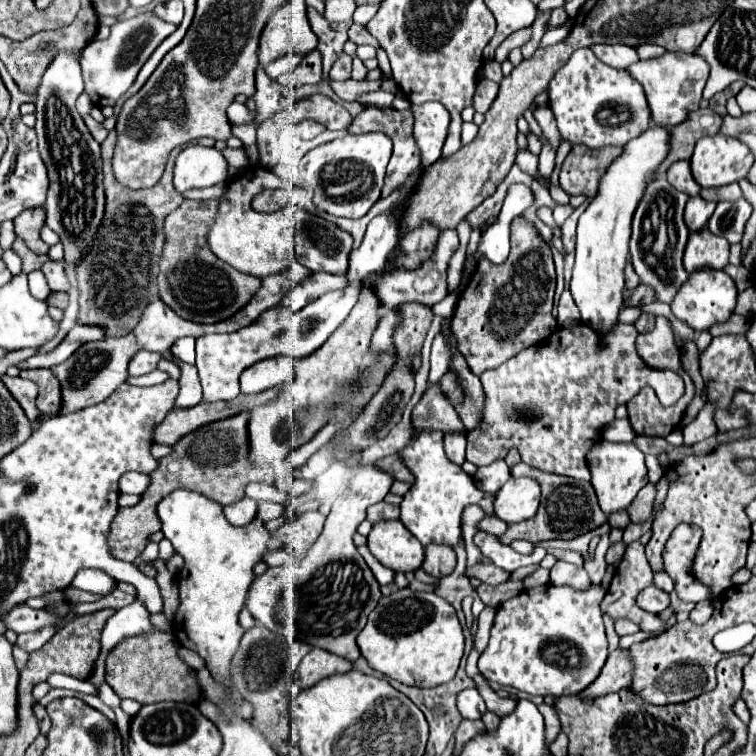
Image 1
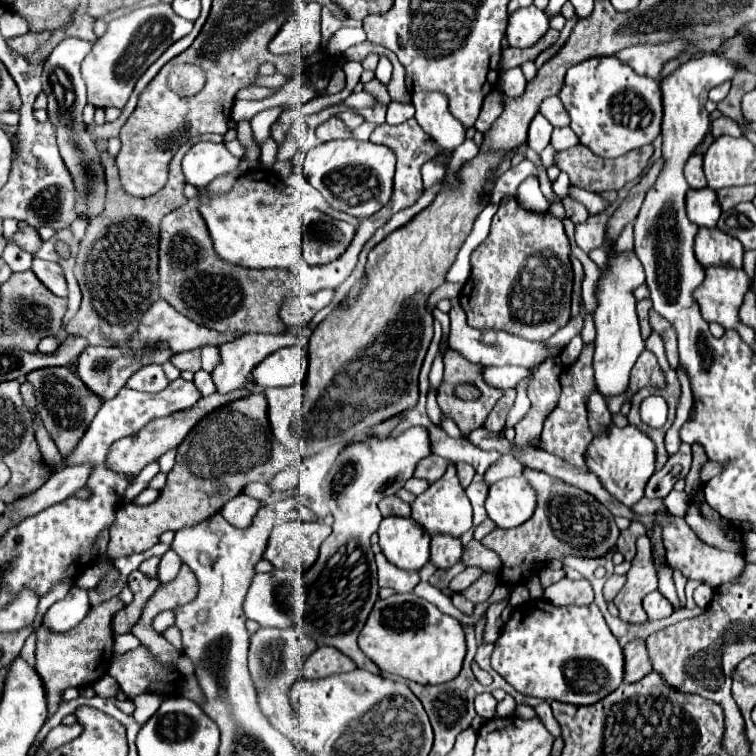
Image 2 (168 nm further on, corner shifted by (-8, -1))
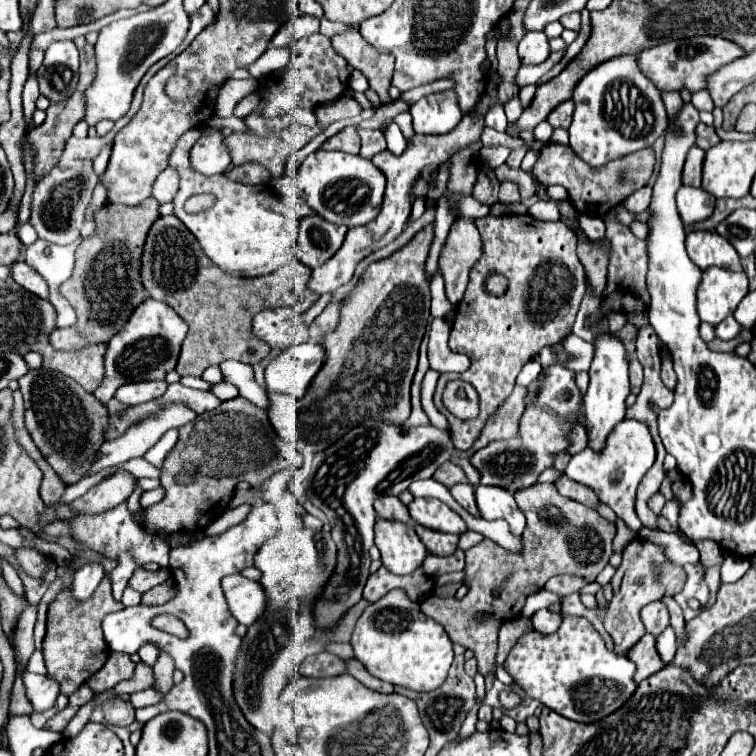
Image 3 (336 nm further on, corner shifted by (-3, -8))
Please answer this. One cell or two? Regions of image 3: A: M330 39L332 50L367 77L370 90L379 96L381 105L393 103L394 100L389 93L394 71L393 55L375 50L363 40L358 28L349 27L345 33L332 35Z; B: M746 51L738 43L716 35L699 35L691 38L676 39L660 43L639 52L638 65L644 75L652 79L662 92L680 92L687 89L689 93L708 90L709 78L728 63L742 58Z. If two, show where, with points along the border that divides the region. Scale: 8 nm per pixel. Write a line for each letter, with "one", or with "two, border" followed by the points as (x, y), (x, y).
A: one
B: one

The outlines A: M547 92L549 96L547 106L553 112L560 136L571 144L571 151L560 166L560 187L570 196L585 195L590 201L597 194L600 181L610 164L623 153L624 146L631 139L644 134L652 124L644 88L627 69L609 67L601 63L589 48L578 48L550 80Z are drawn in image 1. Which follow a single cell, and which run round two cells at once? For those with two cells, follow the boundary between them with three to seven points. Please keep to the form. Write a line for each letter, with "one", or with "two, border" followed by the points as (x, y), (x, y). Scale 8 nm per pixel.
A: two, border (571, 146), (580, 143), (589, 147), (619, 145), (622, 148)

